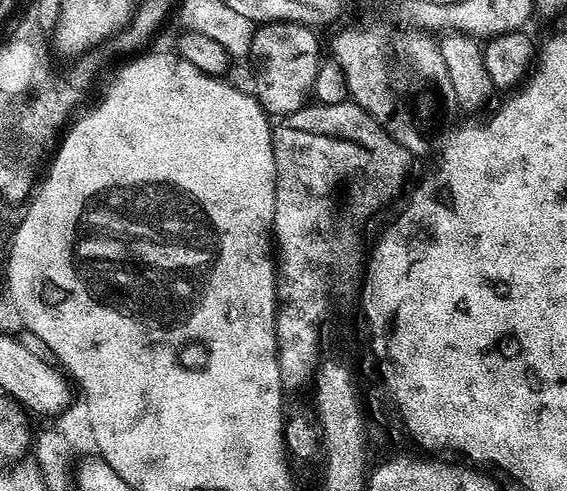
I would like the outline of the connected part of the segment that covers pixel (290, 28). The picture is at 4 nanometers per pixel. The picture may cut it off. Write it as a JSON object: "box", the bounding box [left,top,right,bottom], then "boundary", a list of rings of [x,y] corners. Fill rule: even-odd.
{"box":[249,24,321,117],"boundary":[[[261,24],[254,29],[249,55],[255,63],[253,95],[268,117],[288,116],[308,103],[321,63],[319,40],[311,32],[305,24]]]}

